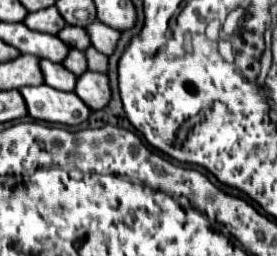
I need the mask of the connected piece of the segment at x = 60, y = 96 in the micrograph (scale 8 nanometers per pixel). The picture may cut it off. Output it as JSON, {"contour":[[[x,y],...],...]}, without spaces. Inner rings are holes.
{"contour":[[[30,85],[18,91],[26,101],[28,115],[38,121],[80,125],[90,115],[90,109],[78,99],[76,93],[64,93],[48,85]]]}

